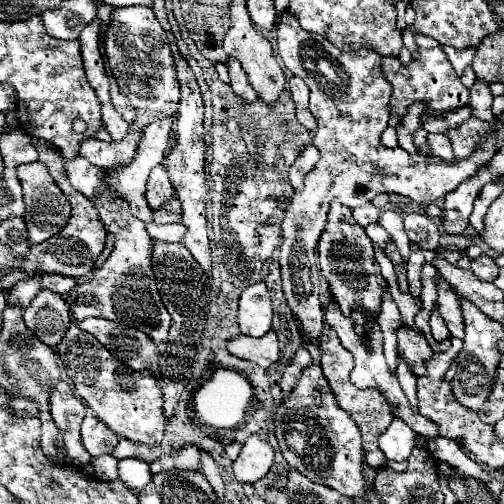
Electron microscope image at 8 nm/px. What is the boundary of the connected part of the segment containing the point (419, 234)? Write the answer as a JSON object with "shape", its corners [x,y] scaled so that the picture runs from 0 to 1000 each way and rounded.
{"shape":[[[810,425],[802,433],[802,456],[810,472],[829,484],[837,496],[861,496],[869,492],[873,456],[861,444],[861,437],[845,425]]]}

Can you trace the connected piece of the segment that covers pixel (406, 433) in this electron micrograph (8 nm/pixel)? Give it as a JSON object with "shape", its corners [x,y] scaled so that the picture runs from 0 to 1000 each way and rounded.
{"shape":[[[782,825],[778,841],[754,865],[750,881],[770,913],[798,917],[798,913],[810,913],[817,893],[825,889],[825,869],[829,869],[825,857],[817,857],[817,849],[810,849],[810,841],[802,841],[802,833]]]}

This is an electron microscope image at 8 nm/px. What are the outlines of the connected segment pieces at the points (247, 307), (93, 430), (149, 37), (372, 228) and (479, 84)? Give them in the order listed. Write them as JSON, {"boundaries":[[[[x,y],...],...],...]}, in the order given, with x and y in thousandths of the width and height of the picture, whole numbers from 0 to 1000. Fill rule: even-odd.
{"boundaries":[[[[524,560],[492,567],[472,607],[476,659],[488,667],[524,667],[540,651],[540,591]]],[[[175,821],[163,837],[163,881],[183,905],[206,905],[226,897],[234,865],[198,833],[190,833],[190,825]]],[[[294,12],[230,16],[222,28],[222,44],[210,60],[206,87],[234,175],[270,210],[274,238],[282,238],[282,246],[321,238],[353,222],[357,179],[349,159],[345,111],[337,99],[329,60],[310,40],[302,16]]],[[[750,440],[730,444],[730,448],[726,448],[726,464],[730,464],[730,472],[734,472],[734,476],[742,476],[746,492],[762,496],[762,480],[770,476],[770,460],[766,460]]],[[[944,159],[937,179],[933,179],[933,202],[929,210],[937,210],[940,218],[940,230],[952,234],[952,238],[980,238],[980,226],[976,226],[976,183],[972,183],[972,163],[960,163],[960,159]]]]}

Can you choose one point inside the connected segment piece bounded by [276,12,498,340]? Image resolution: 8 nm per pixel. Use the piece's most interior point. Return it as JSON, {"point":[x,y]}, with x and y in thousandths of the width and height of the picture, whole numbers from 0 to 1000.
{"point":[692,194]}

